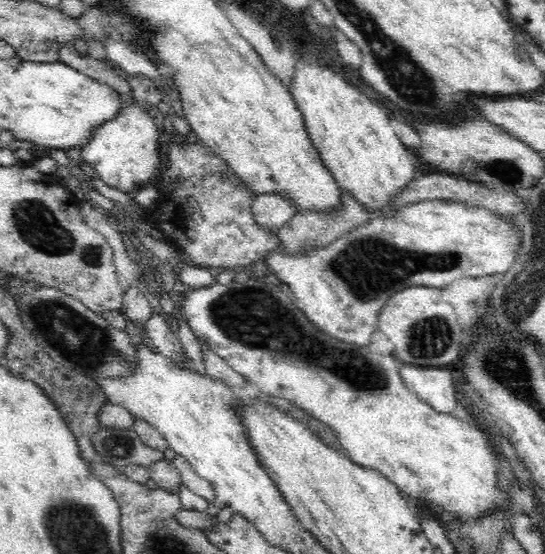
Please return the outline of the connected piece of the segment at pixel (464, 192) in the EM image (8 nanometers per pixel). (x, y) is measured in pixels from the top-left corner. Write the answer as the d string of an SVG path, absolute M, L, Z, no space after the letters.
M434 173L434 174L418 174L408 185L395 197L395 200L389 205L393 209L407 206L408 204L423 202L426 200L444 199L450 201L459 201L460 203L467 203L472 207L481 207L494 213L502 215L521 215L525 211L527 205L524 203L525 199L518 197L516 192L496 193L492 189L482 187L483 183L476 181L466 181L466 179L458 179L452 175Z

